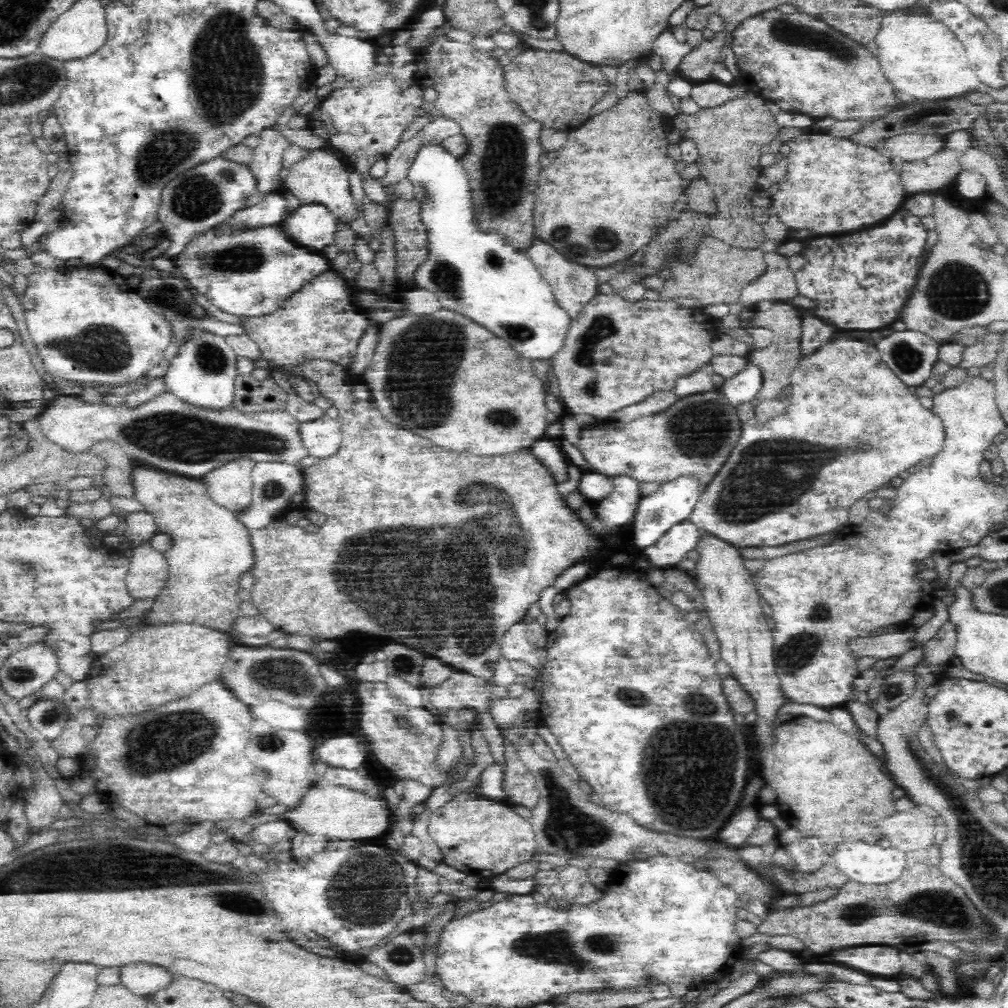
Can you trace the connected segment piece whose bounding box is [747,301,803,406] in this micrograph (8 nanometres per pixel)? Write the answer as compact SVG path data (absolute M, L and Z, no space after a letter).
M775 301L768 310L753 311L750 326L767 328L773 332L772 342L766 349L760 351L752 351L748 354L747 359L756 361L762 369L764 369L764 386L758 392L758 396L750 402L754 406L762 399L777 398L778 393L785 386L789 385L789 376L792 369L797 366L798 361L803 356L801 350L801 334L802 334L802 310L794 306L792 301Z

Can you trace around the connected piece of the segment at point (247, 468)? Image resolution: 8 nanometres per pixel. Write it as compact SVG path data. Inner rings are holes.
M241 455L214 467L200 480L218 504L234 512L242 511L251 502L252 474L256 464L254 459Z

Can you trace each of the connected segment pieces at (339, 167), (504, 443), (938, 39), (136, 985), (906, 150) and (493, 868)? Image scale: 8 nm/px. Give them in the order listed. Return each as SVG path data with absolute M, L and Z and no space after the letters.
M329 149L314 150L296 164L292 165L282 189L287 189L293 194L301 206L324 206L330 211L338 225L351 226L361 216L361 206L359 200L354 197L350 189L349 174L343 165L343 159Z
M441 310L422 316L398 315L378 327L374 357L364 374L371 401L390 422L451 451L493 457L530 450L542 440L552 420L544 406L543 383L532 370L532 361L520 357L507 342L494 338L468 318Z
M894 12L885 16L875 38L877 59L882 73L897 90L920 102L962 97L984 88L970 69L963 44L944 23L930 20L926 14Z
M149 962L121 964L117 969L121 985L141 997L147 997L166 986L171 979L171 973L164 967Z
M902 134L888 138L884 142L884 153L890 158L902 158L906 162L914 162L945 147L944 138L936 134Z
M466 790L452 796L428 816L428 835L439 846L443 861L467 875L479 876L483 882L496 880L510 868L522 865L535 849L535 835L528 819L520 817L505 802L483 797Z

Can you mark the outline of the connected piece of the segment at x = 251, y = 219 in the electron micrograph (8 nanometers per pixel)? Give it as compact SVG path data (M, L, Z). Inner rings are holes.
M284 192L268 194L259 204L240 210L228 220L237 227L278 226L286 220L288 200Z

